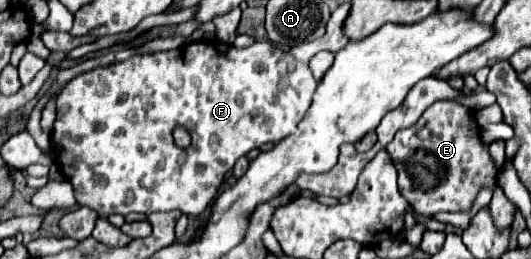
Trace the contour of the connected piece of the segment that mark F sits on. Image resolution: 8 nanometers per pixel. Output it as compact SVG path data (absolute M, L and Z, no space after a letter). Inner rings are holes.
M219 40L211 42L191 42L181 46L179 50L167 50L167 52L155 52L155 54L145 54L145 56L133 56L123 62L109 64L105 68L95 68L89 72L83 72L69 80L65 88L57 96L57 120L53 126L53 140L63 148L63 152L57 156L57 162L61 166L61 172L65 178L73 184L75 188L75 200L81 206L89 206L99 212L99 216L111 216L111 214L129 214L129 212L171 212L171 210L181 210L185 214L201 214L207 210L207 206L215 200L219 186L225 178L225 174L235 166L235 162L251 152L253 148L259 148L269 142L279 142L291 130L301 122L305 112L309 110L313 92L315 92L317 80L313 78L313 72L307 64L297 62L289 52L279 50L271 42L255 42L247 48L235 48L231 44L223 44ZM183 126L191 134L191 146L189 148L179 148L173 142L173 128Z

